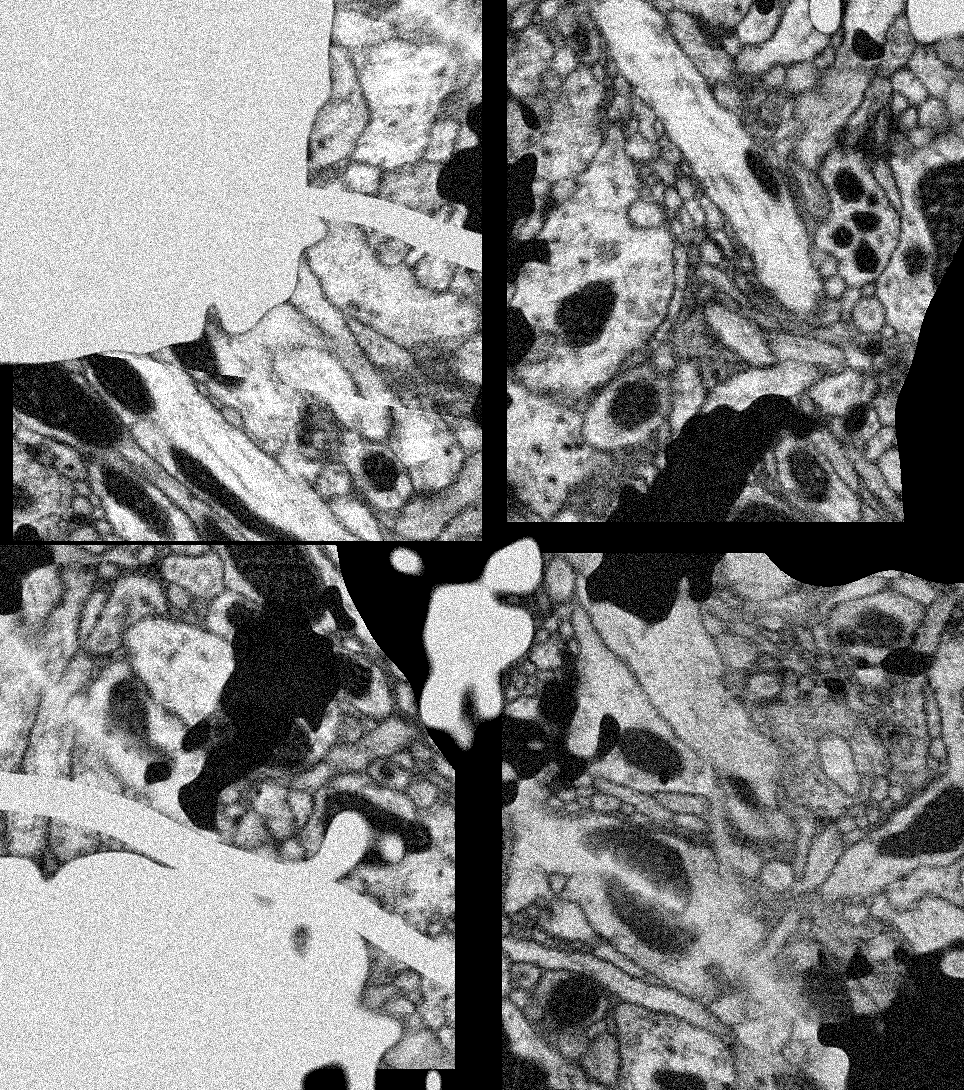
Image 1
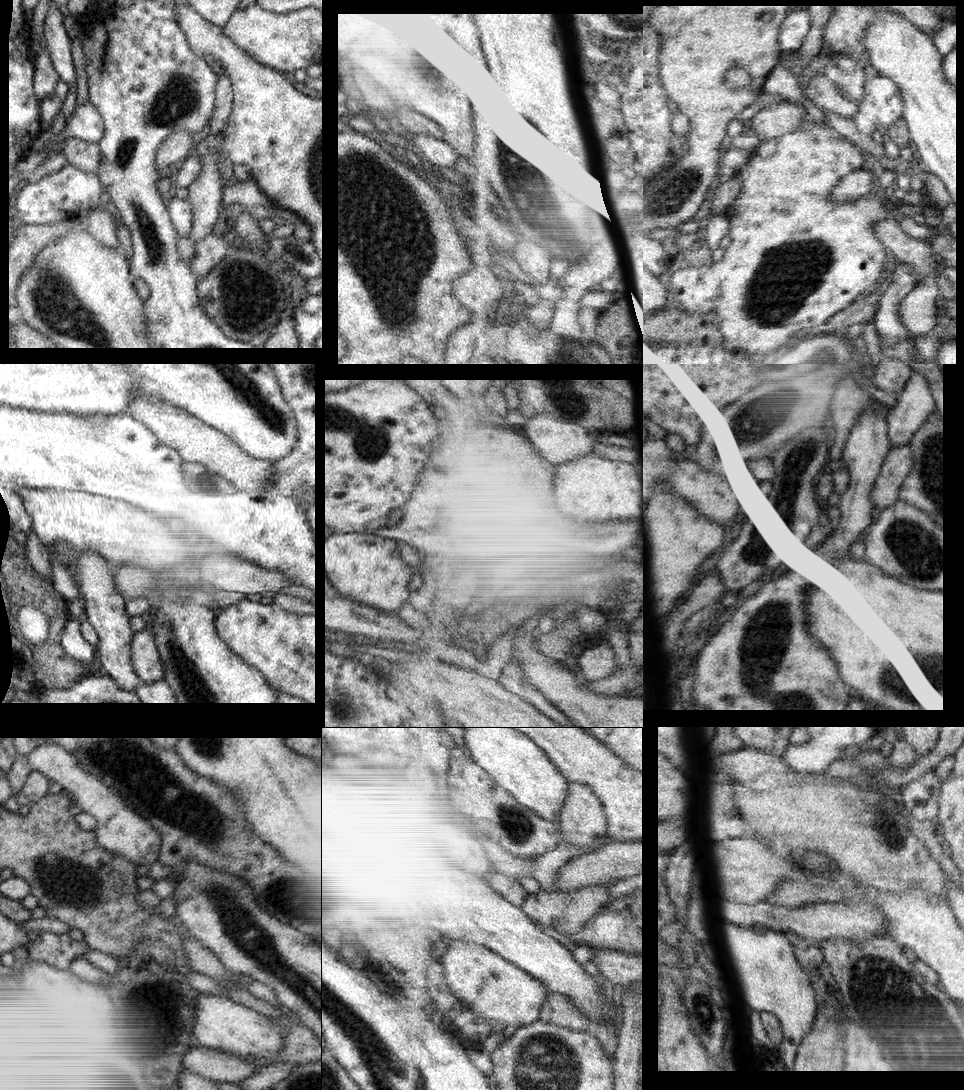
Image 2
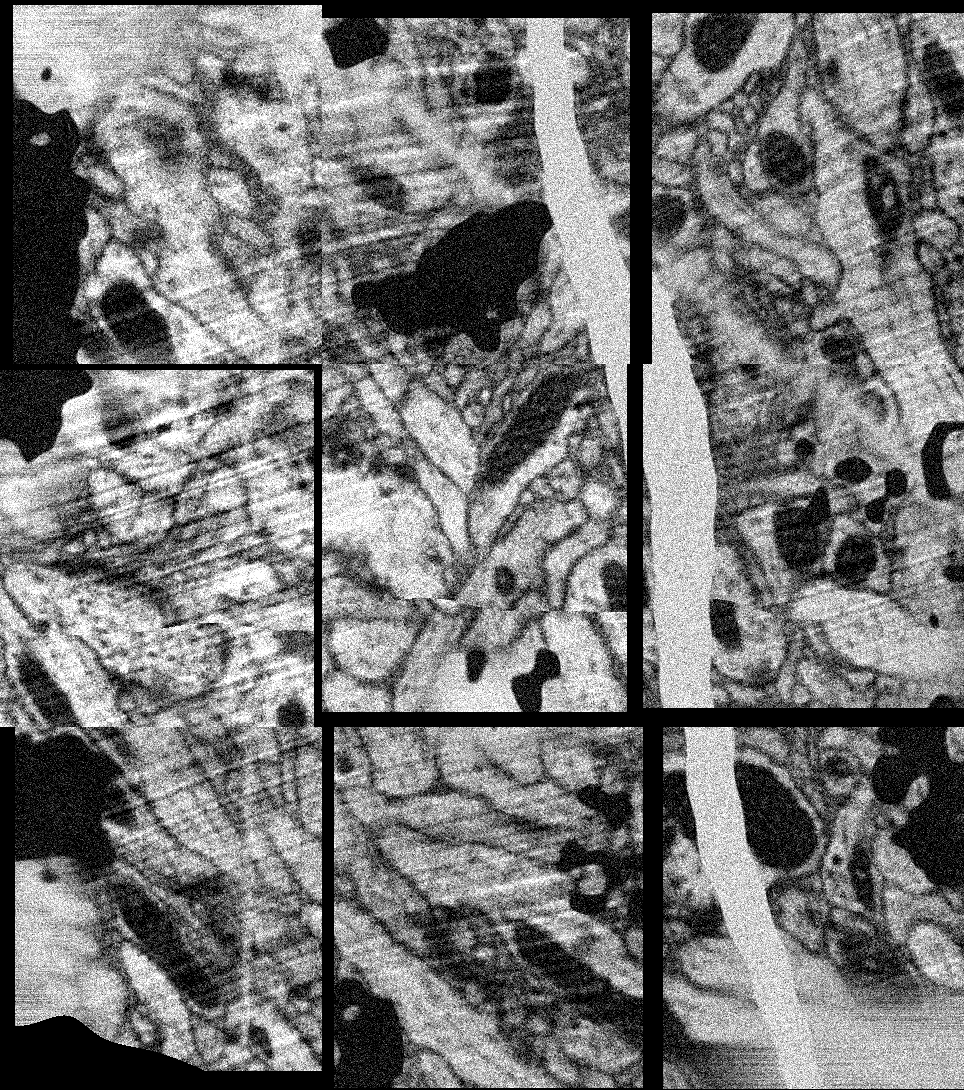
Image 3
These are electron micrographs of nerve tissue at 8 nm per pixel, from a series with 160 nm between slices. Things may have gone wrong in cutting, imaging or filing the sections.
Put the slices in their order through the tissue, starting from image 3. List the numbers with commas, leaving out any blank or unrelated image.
3, 2, 1

